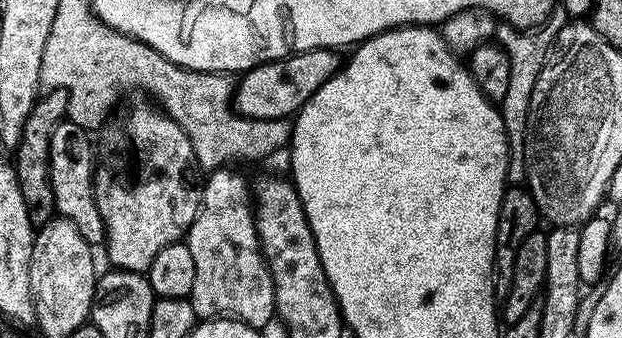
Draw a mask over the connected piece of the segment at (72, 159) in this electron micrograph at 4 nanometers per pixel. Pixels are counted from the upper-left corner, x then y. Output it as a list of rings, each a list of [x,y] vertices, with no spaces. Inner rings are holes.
[[[72,120],[60,122],[50,140],[50,182],[55,214],[68,219],[68,223],[72,223],[72,227],[84,235],[91,247],[98,247],[105,242],[106,228],[102,225],[100,211],[96,211],[96,160],[90,137],[91,134],[84,127]]]

